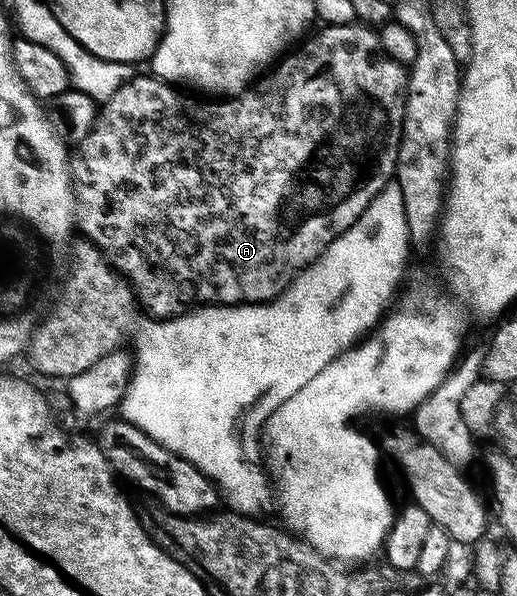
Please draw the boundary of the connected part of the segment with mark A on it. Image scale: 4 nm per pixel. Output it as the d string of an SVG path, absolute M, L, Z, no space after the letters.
M344 22L326 24L321 28L323 30L319 34L312 35L310 39L307 37L301 45L291 49L286 66L282 66L278 74L270 74L270 78L266 78L266 82L262 82L258 90L250 90L246 98L226 96L221 100L214 100L218 102L201 102L198 99L200 97L191 96L179 88L162 86L160 78L149 72L139 73L129 78L108 101L101 103L92 132L88 132L88 136L84 136L84 140L73 147L70 155L70 180L74 191L77 233L85 241L97 246L107 262L130 283L141 309L143 306L150 313L147 315L151 319L173 318L183 313L184 308L194 308L199 304L240 306L265 302L281 294L296 272L314 261L314 242L318 248L325 247L332 234L330 229L334 226L334 218L330 213L353 192L354 174L362 178L366 173L378 174L389 166L391 169L398 153L398 139L402 136L407 67L382 51L378 30L369 25Z

